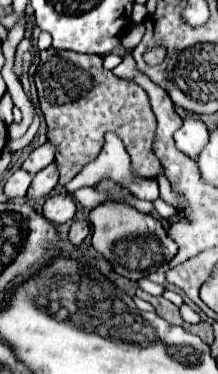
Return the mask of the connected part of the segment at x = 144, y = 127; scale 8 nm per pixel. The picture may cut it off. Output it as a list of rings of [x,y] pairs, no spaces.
[[[41,50],[41,62],[35,72],[39,104],[47,122],[47,138],[57,146],[55,162],[59,166],[59,184],[69,182],[79,170],[97,158],[103,148],[103,134],[115,132],[129,156],[133,172],[141,178],[159,178],[163,168],[151,152],[155,116],[149,96],[135,82],[113,76],[103,68],[103,58],[91,54],[73,54],[61,50]]]

